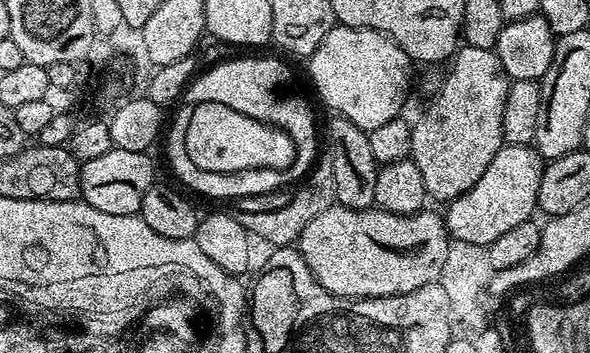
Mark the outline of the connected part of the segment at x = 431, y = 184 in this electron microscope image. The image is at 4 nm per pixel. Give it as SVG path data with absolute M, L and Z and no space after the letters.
M467 44L461 45L452 55L448 68L448 75L446 73L443 75L438 93L429 101L433 102L429 104L428 111L420 119L415 119L412 128L412 153L410 155L412 162L418 164L418 172L422 172L422 184L426 188L429 199L433 203L436 201L441 204L453 202L455 198L462 196L470 188L474 188L474 184L478 184L478 179L482 177L482 172L486 172L486 168L490 168L490 160L494 160L494 156L499 152L501 146L505 145L504 133L502 132L502 108L506 108L506 92L510 81L508 73L502 68L502 60L498 60L495 50L474 48Z

